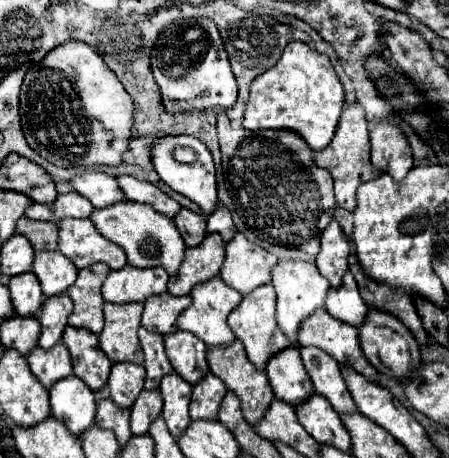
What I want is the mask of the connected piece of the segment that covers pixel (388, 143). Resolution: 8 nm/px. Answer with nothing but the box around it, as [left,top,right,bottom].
[369,120,415,180]

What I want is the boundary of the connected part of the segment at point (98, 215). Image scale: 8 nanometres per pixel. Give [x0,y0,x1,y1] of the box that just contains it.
[91,200,185,274]

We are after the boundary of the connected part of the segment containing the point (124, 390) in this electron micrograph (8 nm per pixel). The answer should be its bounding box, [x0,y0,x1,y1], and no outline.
[109,364,145,408]

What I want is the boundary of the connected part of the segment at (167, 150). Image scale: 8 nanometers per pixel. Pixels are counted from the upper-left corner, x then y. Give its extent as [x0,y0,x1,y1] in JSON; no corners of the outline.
[151,136,217,214]

